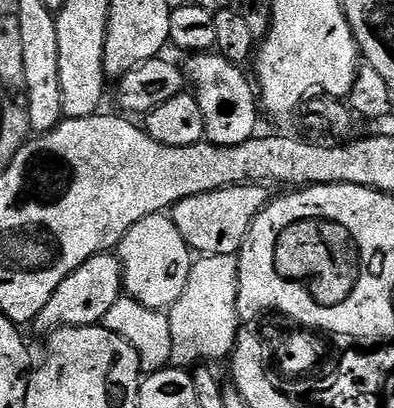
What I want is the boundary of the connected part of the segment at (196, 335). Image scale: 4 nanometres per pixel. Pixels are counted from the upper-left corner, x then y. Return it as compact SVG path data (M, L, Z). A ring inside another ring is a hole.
M206 254L194 261L187 276L183 296L169 307L171 324L171 363L177 368L193 368L198 364L214 364L220 358L228 359L237 344L239 319L239 258L237 254L215 256Z

